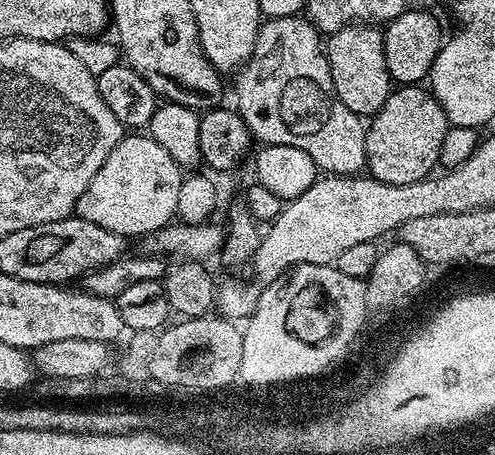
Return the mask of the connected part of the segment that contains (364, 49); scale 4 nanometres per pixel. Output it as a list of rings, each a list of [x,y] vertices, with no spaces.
[[[355,22],[338,32],[329,33],[324,44],[338,101],[348,106],[350,112],[363,118],[373,117],[374,113],[381,110],[392,91],[392,81],[386,72],[383,35],[383,29],[373,23]]]

